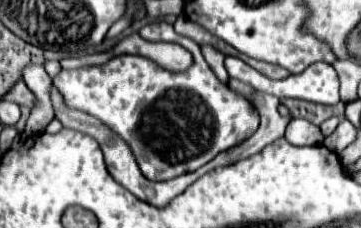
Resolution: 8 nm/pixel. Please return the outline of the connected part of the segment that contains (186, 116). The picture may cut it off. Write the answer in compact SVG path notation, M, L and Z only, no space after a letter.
M164 21L146 25L140 29L140 35L146 41L174 41L186 47L194 55L192 67L182 73L170 73L152 59L120 55L106 65L74 71L62 69L54 77L54 85L62 93L68 109L78 109L100 119L130 145L144 177L150 181L166 181L196 171L220 151L238 145L258 129L260 119L256 109L216 79L198 43L180 37L174 27Z

